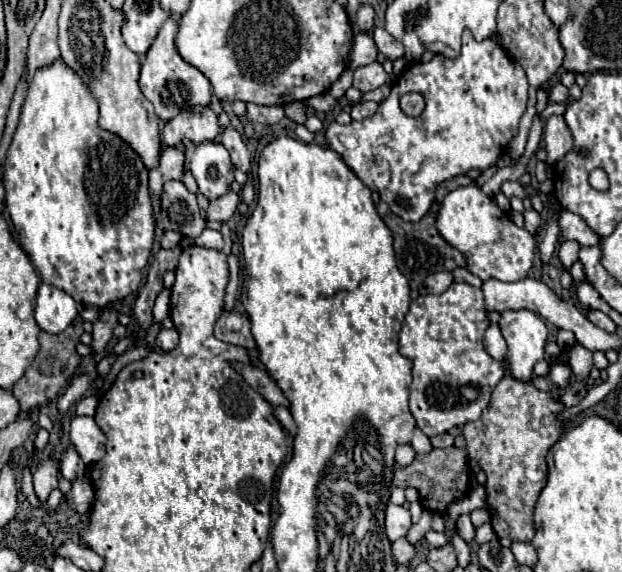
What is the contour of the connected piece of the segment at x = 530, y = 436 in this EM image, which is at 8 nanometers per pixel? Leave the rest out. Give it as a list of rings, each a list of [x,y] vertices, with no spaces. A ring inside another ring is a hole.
[[[505,376],[493,390],[481,418],[463,426],[469,460],[475,460],[487,474],[487,510],[499,538],[531,542],[535,536],[533,510],[547,482],[545,456],[561,436],[561,422],[549,418],[563,408],[565,406],[553,394],[539,392],[531,382],[517,382]]]

